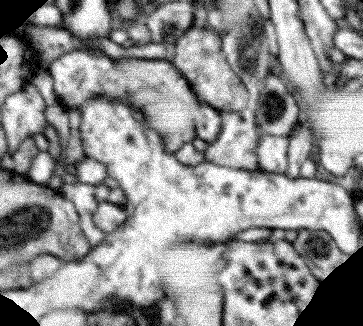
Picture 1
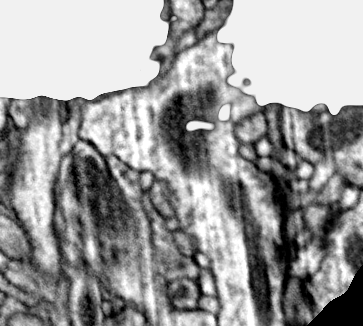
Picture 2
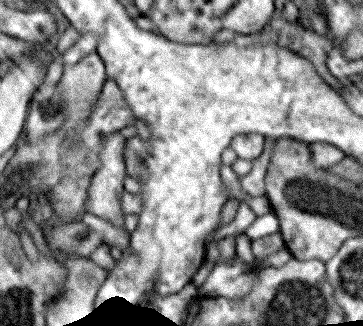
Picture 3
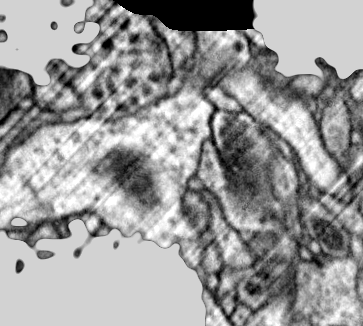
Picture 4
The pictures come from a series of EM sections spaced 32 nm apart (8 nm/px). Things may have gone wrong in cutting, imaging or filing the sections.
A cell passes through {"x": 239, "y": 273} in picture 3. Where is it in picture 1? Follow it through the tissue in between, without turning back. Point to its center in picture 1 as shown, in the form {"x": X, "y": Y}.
{"x": 24, "y": 113}

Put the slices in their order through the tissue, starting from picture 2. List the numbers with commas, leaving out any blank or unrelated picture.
2, 4, 3, 1

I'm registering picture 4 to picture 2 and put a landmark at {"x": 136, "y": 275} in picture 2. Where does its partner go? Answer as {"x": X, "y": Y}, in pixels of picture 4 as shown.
{"x": 271, "y": 245}

